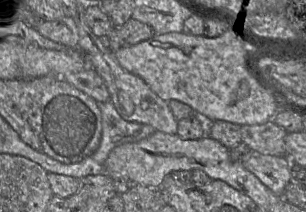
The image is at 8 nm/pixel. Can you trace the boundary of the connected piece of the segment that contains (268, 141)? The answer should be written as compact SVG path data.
M268 121L264 124L241 125L241 140L253 151L265 155L286 156L285 137L287 131Z

